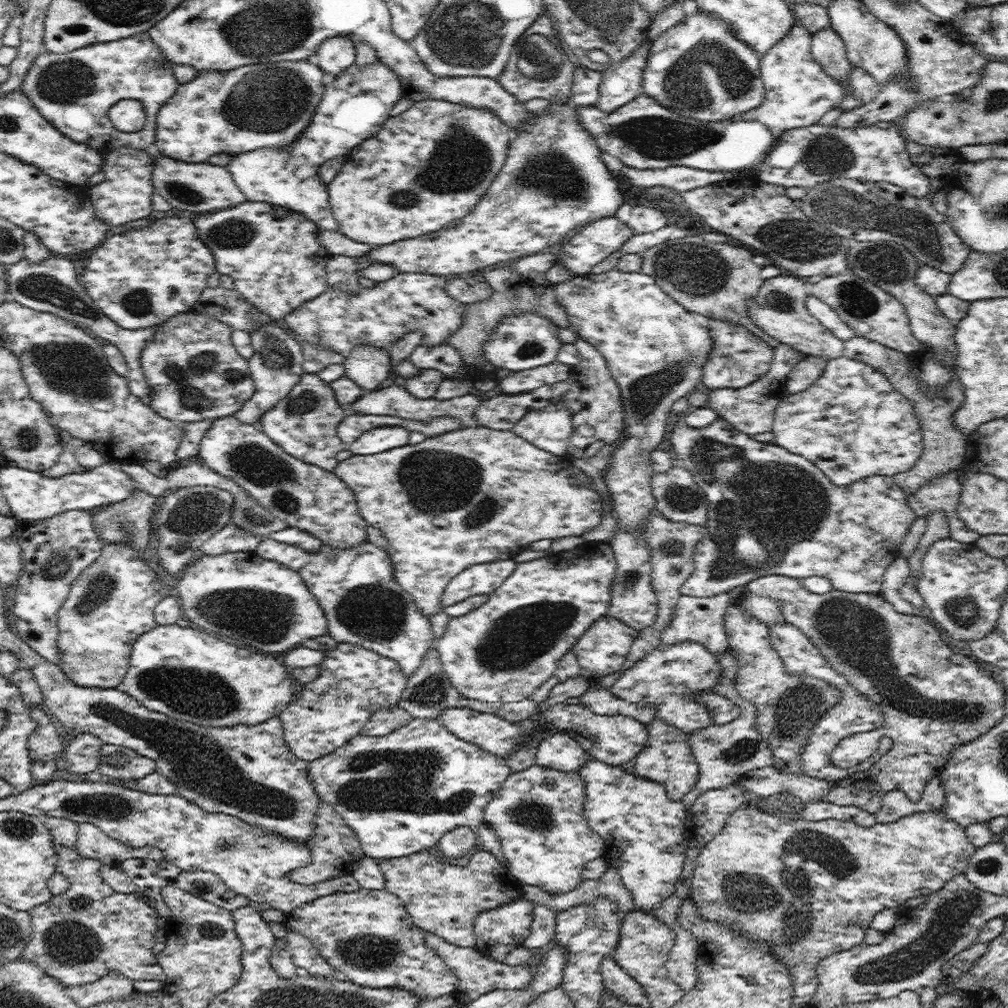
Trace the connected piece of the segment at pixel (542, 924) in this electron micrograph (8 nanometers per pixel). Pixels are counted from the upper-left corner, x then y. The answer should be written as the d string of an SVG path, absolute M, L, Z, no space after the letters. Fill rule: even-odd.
M541 902L533 904L533 921L529 937L523 942L526 948L542 953L555 941L557 913Z

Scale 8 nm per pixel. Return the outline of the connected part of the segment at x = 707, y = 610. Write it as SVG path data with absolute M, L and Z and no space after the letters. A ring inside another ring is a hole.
M721 593L709 598L681 595L676 603L670 624L661 634L661 642L666 644L686 641L697 642L703 644L716 659L720 659L729 649L729 642L724 630L724 615L728 605L734 602L728 593Z

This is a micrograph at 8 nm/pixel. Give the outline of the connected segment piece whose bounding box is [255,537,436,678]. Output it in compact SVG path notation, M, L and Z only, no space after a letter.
M266 537L262 539L255 552L261 558L266 558L266 561L275 561L300 573L308 591L314 594L314 597L318 599L320 606L324 609L329 635L338 643L347 642L352 645L363 646L364 650L372 650L380 656L396 662L408 678L418 670L422 658L428 654L429 648L435 644L436 640L434 640L430 617L422 614L421 610L416 608L412 596L394 581L392 561L390 561L390 555L384 551L384 548L366 540L362 542L362 545L346 549L334 549L328 545L323 545L320 551L310 553L300 549L300 546L292 546L286 544L286 542L278 542Z

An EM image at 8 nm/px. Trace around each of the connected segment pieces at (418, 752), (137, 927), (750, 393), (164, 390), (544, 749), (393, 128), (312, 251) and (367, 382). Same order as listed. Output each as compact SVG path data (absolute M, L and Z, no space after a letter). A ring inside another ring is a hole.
M413 718L408 724L397 728L394 732L382 736L368 736L358 733L345 745L334 750L330 754L311 761L309 764L309 781L313 784L314 791L320 801L327 802L345 820L345 823L356 833L361 842L362 850L366 857L372 858L400 858L430 848L448 832L458 827L469 826L477 828L479 824L485 823L483 815L485 806L494 798L497 790L503 787L503 782L510 776L511 770L507 765L507 759L496 756L484 750L477 744L466 742L452 734L440 721L440 719Z
M58 846L55 872L63 874L69 880L69 887L64 894L54 895L48 904L29 910L32 936L20 953L20 960L34 961L47 975L67 986L89 985L110 972L123 974L132 980L163 981L166 974L153 951L155 934L159 929L156 923L159 914L139 894L128 895L110 888L99 873L101 865L98 859L78 854L75 847ZM50 904L56 906L58 912L52 914Z
M780 343L773 350L773 361L769 371L760 379L740 389L714 389L707 392L708 407L712 408L719 418L727 420L732 426L752 436L762 432L772 432L775 410L780 399L787 393L786 379L788 373L804 358L805 354L788 344Z
M186 311L170 318L155 330L153 339L141 350L141 366L150 387L149 405L154 412L171 421L198 422L233 416L255 393L249 362L233 345L233 326L206 314Z
M556 732L539 742L536 764L567 773L578 773L592 757L575 738Z
M427 99L414 102L406 112L389 117L381 126L381 129L364 142L354 145L346 154L343 167L329 186L329 203L335 215L339 231L352 240L370 244L372 247L389 245L393 242L404 241L408 238L416 238L422 234L436 232L448 226L453 220L464 218L480 202L484 193L490 188L494 176L502 171L507 154L509 153L510 126L506 126L492 113L490 109L468 107L447 101Z
M246 200L234 207L200 213L193 220L200 240L215 254L217 273L234 279L235 289L270 319L282 322L286 315L309 302L327 287L326 267L333 255L318 240L319 226L302 213L289 209L286 216L277 216L269 202Z
M356 345L343 362L345 375L363 390L376 390L393 370L389 348Z

